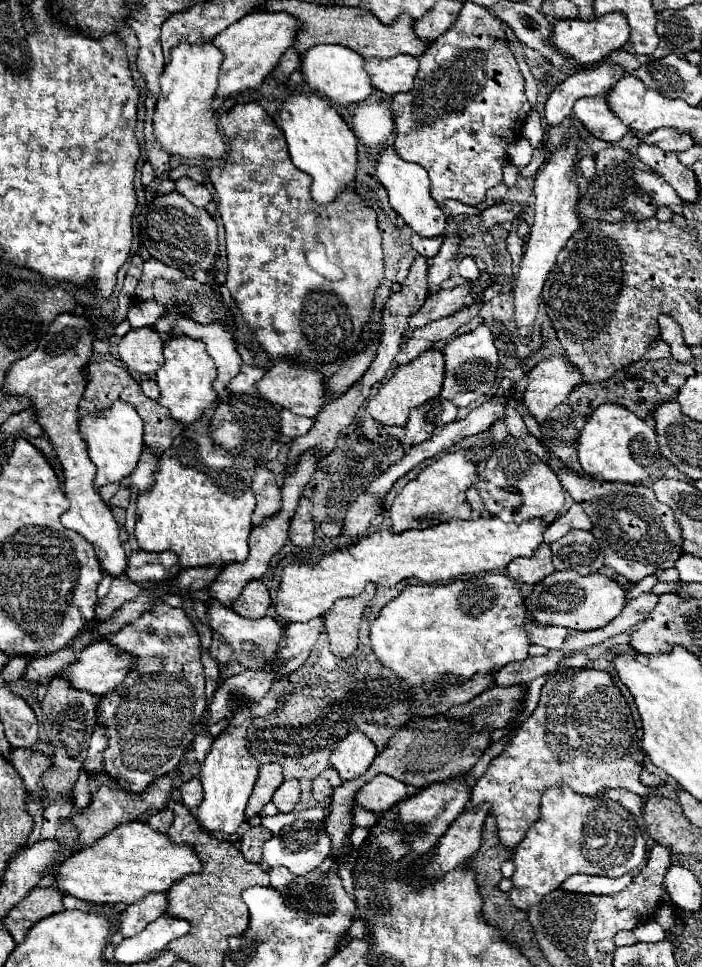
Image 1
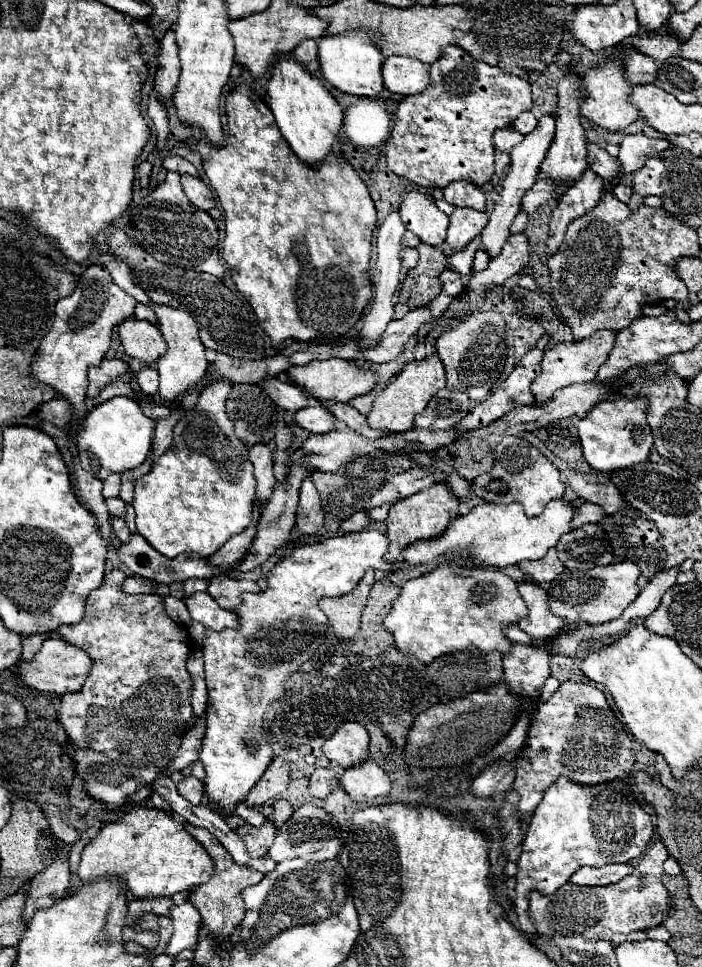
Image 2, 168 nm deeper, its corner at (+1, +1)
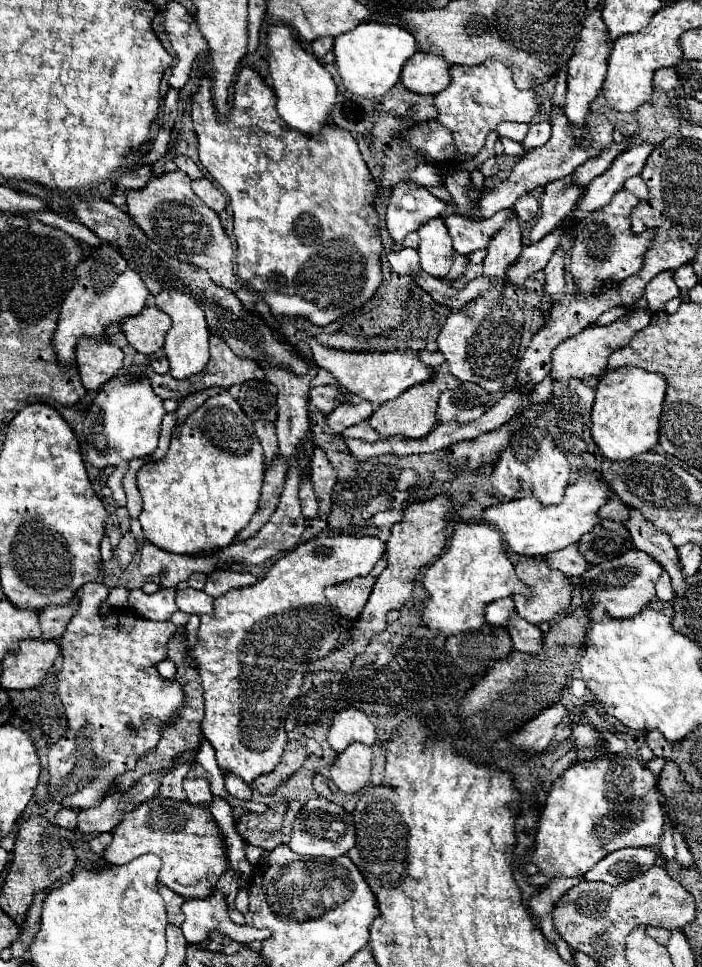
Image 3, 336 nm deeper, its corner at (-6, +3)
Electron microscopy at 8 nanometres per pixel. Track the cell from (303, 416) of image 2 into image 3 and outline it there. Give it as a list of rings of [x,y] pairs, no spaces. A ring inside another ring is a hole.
[[[360,401],[356,405],[338,405],[332,413],[328,413],[328,425],[334,433],[342,433],[342,429],[356,425],[360,421],[366,421],[374,413],[372,403]]]

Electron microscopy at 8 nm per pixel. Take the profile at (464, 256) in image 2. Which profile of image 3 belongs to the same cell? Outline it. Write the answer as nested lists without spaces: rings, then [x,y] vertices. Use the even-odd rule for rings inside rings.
[[[510,209],[498,211],[494,217],[480,223],[470,221],[468,217],[460,217],[460,215],[446,215],[444,221],[454,241],[454,251],[466,257],[476,249],[484,249],[490,241],[490,237],[486,235],[494,235],[502,227],[502,223],[510,217],[510,213],[512,213]]]

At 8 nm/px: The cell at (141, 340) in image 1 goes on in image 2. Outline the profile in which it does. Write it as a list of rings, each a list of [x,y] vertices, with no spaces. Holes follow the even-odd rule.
[[[129,317],[127,321],[119,323],[119,335],[129,357],[153,363],[165,353],[165,339],[159,327],[149,321]]]

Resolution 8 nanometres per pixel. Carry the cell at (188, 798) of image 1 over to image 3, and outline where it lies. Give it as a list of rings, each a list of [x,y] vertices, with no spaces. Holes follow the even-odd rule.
[[[186,777],[184,779],[184,791],[188,795],[188,801],[194,805],[206,805],[212,801],[210,785],[206,779],[200,777]]]

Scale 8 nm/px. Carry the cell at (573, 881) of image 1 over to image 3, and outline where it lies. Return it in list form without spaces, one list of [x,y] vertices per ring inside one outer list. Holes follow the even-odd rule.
[[[644,847],[618,849],[618,851],[608,853],[590,871],[586,871],[584,879],[618,885],[618,883],[624,883],[624,881],[630,881],[642,875],[646,869],[650,869],[656,857],[658,853],[654,853],[652,849],[644,849]]]

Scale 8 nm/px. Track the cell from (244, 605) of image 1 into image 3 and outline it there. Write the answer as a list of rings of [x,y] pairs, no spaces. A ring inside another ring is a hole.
[[[224,569],[224,571],[214,571],[208,575],[206,587],[204,591],[210,597],[220,597],[224,593],[228,593],[230,589],[238,589],[238,587],[248,587],[254,585],[258,579],[252,573],[246,571],[232,571],[232,569]]]

